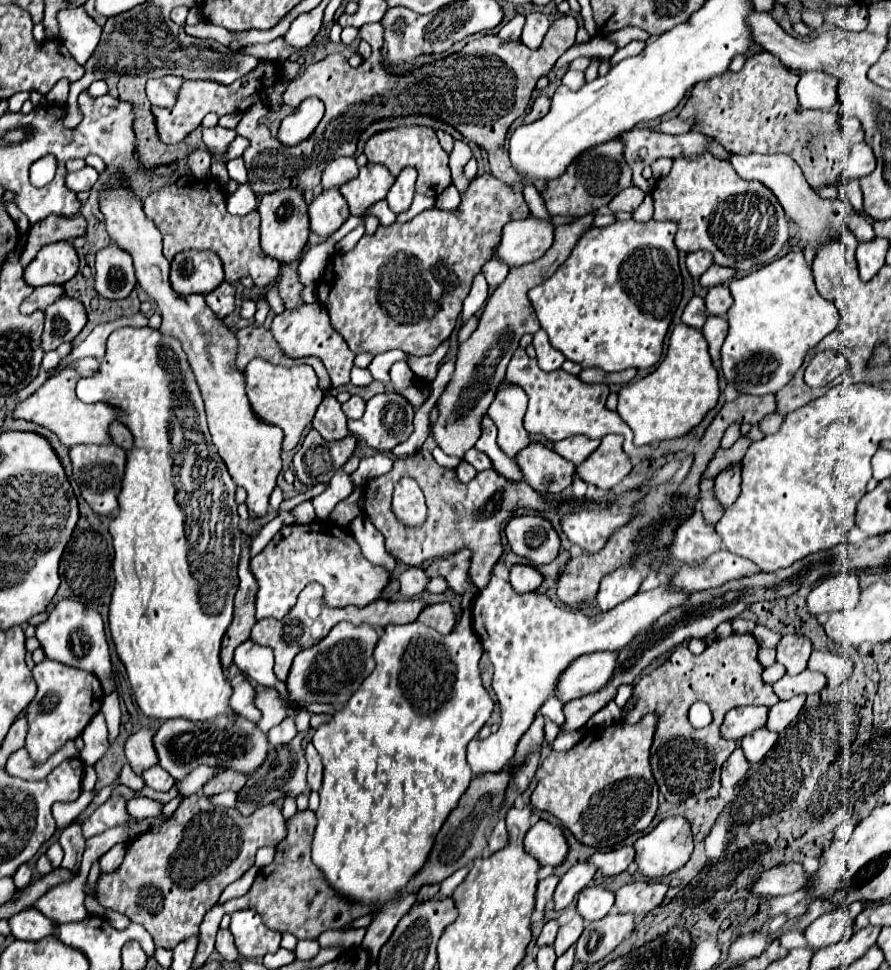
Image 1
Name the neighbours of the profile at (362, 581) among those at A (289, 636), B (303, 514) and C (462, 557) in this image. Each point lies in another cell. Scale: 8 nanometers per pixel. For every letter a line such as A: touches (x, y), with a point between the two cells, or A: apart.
A: touches (287, 614)
B: touches (306, 523)
C: apart

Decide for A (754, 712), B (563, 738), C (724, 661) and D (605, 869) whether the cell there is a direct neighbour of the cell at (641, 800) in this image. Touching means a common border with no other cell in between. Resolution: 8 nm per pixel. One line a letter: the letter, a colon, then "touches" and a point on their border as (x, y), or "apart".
A: apart
B: touches (569, 748)
C: touches (650, 747)
D: touches (608, 848)

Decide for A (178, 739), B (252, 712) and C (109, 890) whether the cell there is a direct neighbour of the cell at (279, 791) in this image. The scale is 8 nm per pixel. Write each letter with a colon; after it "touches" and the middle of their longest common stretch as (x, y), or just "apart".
A: touches (262, 763)
B: apart
C: touches (255, 810)

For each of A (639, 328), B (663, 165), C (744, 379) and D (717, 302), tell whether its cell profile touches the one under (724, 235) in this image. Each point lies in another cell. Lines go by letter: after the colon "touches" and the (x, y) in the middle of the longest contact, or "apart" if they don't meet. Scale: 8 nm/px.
A: touches (675, 232)
B: touches (668, 173)
C: touches (762, 266)
D: apart

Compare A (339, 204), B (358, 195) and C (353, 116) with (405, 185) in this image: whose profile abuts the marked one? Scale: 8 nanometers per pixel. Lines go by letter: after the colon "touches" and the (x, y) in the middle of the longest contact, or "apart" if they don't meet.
A: apart
B: touches (390, 188)
C: apart

